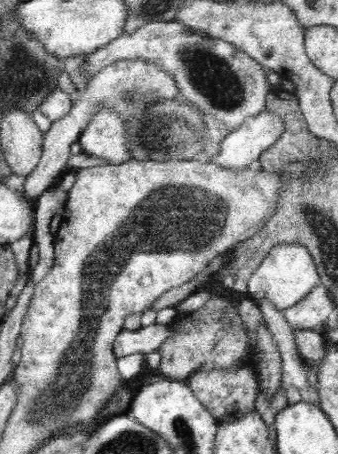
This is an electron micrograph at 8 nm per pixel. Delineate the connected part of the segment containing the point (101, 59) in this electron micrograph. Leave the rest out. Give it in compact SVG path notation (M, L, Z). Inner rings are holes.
M178 20L149 21L135 32L124 32L106 47L86 56L86 61L79 67L79 75L92 77L110 63L122 59L143 59L155 63L158 69L173 77L183 99L205 110L205 113L224 120L232 131L238 129L248 117L254 117L265 109L274 88L264 66L246 52L230 42L194 32Z

